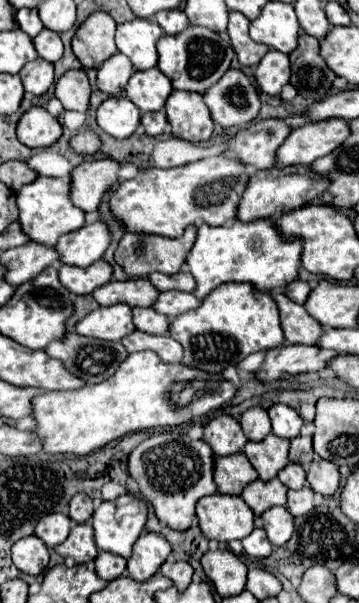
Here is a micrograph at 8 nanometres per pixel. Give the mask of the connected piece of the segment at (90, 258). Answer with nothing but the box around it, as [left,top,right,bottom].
[56,222,110,268]

